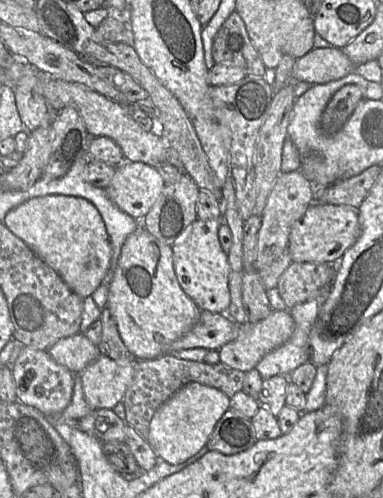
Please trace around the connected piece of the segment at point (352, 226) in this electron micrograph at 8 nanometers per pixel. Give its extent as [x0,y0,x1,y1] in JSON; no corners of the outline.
[287,203,360,265]

